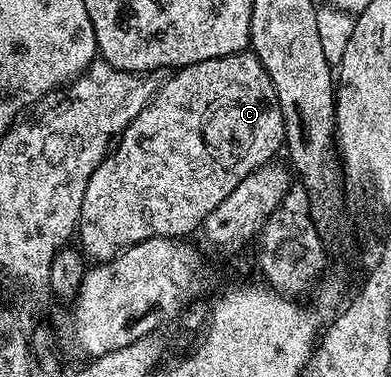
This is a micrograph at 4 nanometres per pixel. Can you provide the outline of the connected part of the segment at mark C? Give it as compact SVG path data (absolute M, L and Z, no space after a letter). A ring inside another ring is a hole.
M252 51L191 63L170 72L162 80L160 89L157 90L157 94L154 95L148 107L143 111L139 111L139 115L135 115L135 119L131 119L131 123L119 135L112 151L101 161L99 167L92 173L91 179L88 180L83 195L83 205L80 207L80 219L77 228L77 239L81 241L79 247L82 254L88 260L100 263L109 261L131 246L143 243L147 239L155 239L156 237L185 239L190 236L188 233L196 234L201 228L201 222L207 219L207 215L211 215L211 211L215 211L215 207L219 207L219 203L223 203L223 199L227 199L227 195L231 195L231 191L235 191L235 187L239 187L239 183L243 183L243 179L247 175L253 173L261 165L272 162L276 158L273 156L277 152L282 152L284 144L284 119L280 113L279 99L276 98L275 87L271 83L271 75L267 75L263 63L259 63L259 59Z

